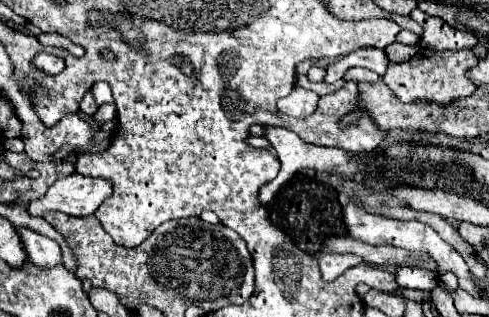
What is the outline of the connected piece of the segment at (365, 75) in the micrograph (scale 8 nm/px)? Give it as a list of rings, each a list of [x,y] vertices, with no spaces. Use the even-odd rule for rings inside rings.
[[[349,68],[343,76],[343,80],[355,80],[355,82],[377,82],[379,76],[367,68]]]

